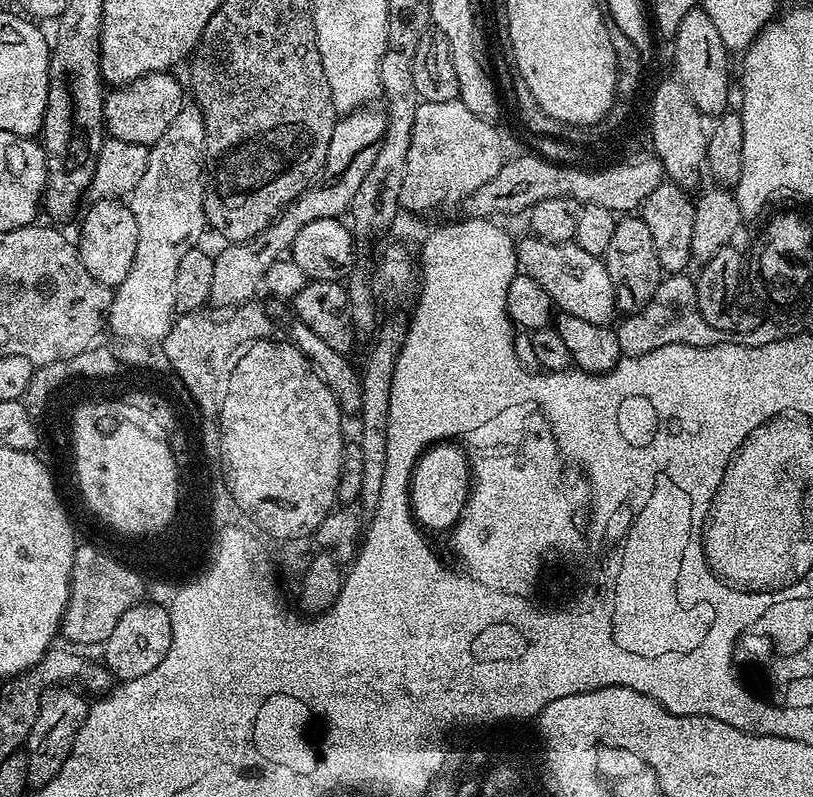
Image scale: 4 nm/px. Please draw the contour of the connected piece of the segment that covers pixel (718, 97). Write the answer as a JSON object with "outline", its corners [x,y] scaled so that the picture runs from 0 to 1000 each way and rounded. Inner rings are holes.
{"outline":[[[859,8],[839,23],[831,44],[825,46],[827,80],[831,84],[830,99],[849,118],[849,128],[871,148],[881,148],[897,134],[895,130],[895,72],[898,64],[889,55],[882,34],[875,26],[868,13]]]}

